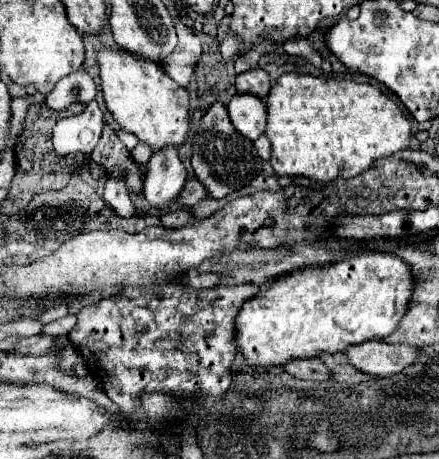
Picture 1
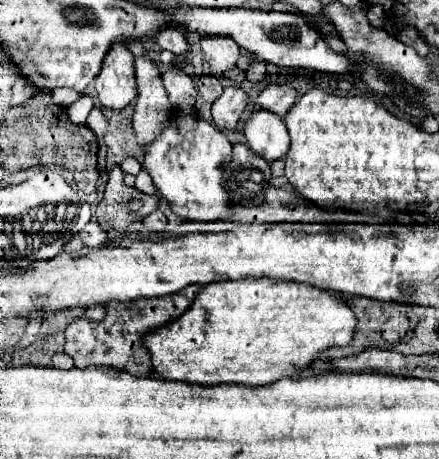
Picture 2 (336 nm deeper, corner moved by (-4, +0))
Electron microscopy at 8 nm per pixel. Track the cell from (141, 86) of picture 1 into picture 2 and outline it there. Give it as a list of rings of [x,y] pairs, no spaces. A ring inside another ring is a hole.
[[[187,114],[185,122],[177,122],[175,118],[169,118],[163,130],[155,136],[151,144],[145,148],[143,158],[143,170],[151,174],[153,184],[161,192],[161,196],[171,204],[171,210],[185,218],[185,220],[217,220],[227,218],[227,192],[221,186],[221,164],[229,162],[233,144],[227,140],[227,136],[215,128],[211,122],[203,120],[199,114]]]

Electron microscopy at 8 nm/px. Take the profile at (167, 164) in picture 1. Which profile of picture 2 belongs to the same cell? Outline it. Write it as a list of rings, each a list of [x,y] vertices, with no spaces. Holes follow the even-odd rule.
[[[141,170],[141,172],[137,174],[137,182],[135,182],[135,188],[137,188],[137,190],[141,190],[141,192],[145,192],[145,194],[155,194],[155,186],[153,186],[153,180],[151,180],[151,176],[149,176],[145,170]]]

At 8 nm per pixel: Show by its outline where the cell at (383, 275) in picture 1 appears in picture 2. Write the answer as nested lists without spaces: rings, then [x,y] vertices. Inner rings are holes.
[[[241,278],[219,280],[207,284],[197,294],[191,308],[167,328],[147,338],[155,372],[165,380],[181,380],[189,384],[243,384],[267,386],[281,378],[299,378],[311,362],[333,346],[349,346],[357,330],[357,318],[343,296],[329,290],[275,278]]]

